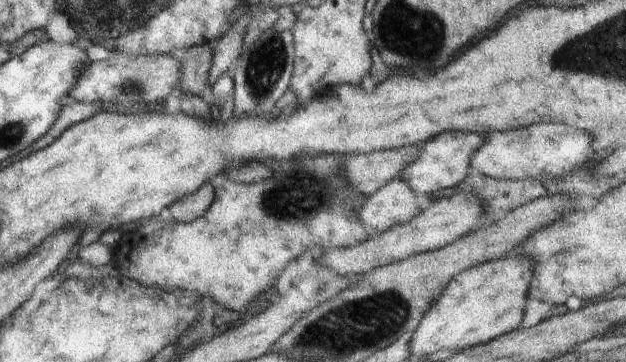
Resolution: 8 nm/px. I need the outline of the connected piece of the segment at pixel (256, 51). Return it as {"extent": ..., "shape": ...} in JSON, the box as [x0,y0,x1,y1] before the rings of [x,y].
{"extent":[233,27,294,117],"shape":[[[275,27],[262,33],[251,49],[242,51],[235,63],[233,115],[239,117],[269,117],[279,97],[290,87],[294,70],[294,39],[289,30],[276,31]]]}

